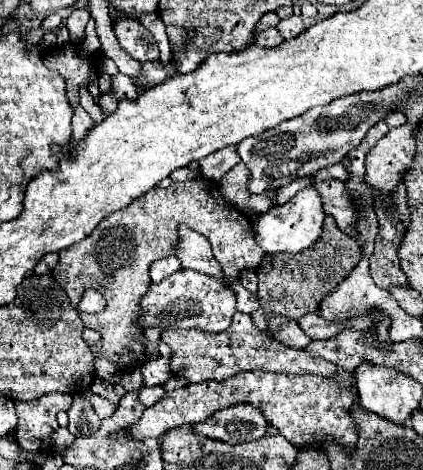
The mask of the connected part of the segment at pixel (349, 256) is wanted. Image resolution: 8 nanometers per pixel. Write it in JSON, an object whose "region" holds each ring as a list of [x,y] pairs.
{"region":[[[327,217],[325,239],[321,239],[321,243],[315,243],[313,247],[297,255],[265,255],[263,257],[257,269],[257,277],[259,277],[257,297],[261,303],[261,311],[257,311],[257,315],[251,315],[253,323],[263,331],[267,331],[265,311],[277,311],[289,317],[293,317],[295,313],[303,313],[303,315],[315,313],[321,299],[329,295],[329,291],[333,291],[337,283],[341,283],[341,279],[349,275],[349,271],[359,263],[359,259],[361,259],[359,243],[347,237],[343,231],[339,231],[333,217]]]}

